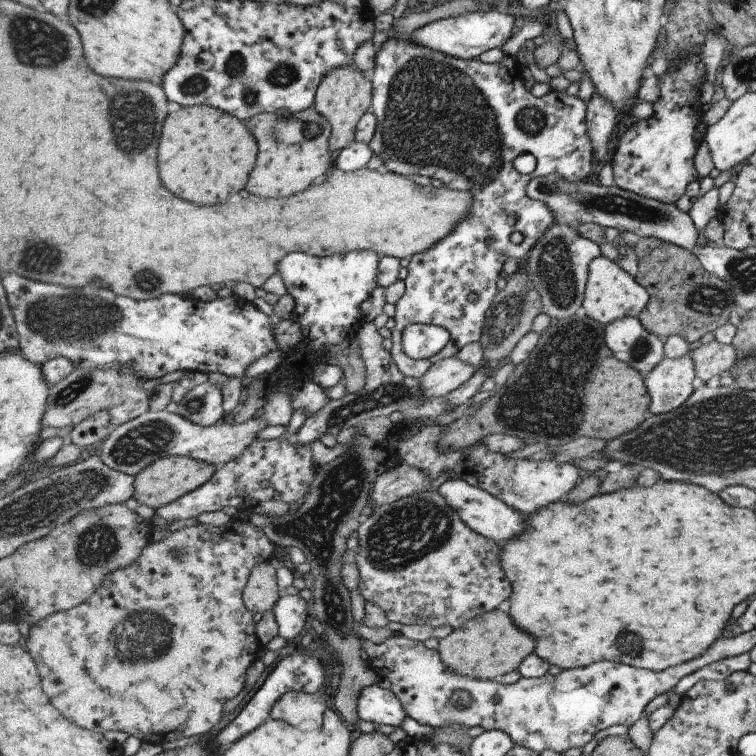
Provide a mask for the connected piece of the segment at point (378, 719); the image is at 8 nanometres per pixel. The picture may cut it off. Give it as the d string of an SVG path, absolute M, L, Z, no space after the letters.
M375 684L361 690L359 702L360 718L375 724L403 726L407 720L407 710L391 689Z

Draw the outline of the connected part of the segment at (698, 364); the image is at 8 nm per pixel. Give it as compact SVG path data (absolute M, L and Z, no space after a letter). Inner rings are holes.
M715 340L700 344L689 352L695 376L699 380L712 383L735 362L735 348L731 344L719 344Z

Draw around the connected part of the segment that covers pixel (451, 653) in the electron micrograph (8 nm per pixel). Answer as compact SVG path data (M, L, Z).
M505 607L487 612L463 624L463 628L454 629L452 633L439 640L438 651L447 668L457 674L475 678L475 680L497 681L520 668L522 662L535 653L537 640L529 632L521 630Z

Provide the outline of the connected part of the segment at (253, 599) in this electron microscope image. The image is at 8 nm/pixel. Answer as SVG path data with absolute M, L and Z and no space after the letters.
M267 561L258 564L251 572L243 600L252 613L265 614L263 612L274 610L282 595L277 584L277 568Z

